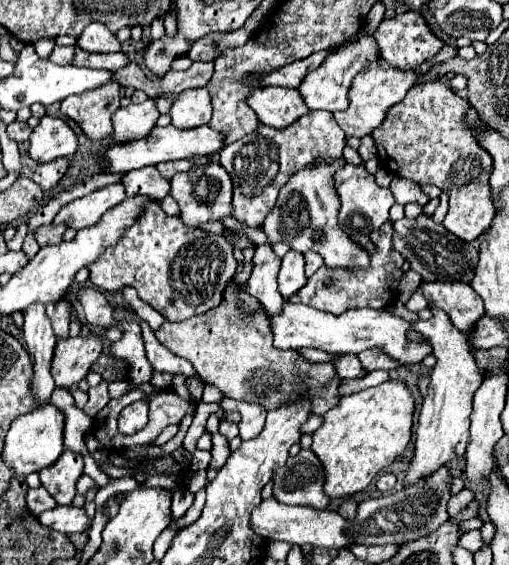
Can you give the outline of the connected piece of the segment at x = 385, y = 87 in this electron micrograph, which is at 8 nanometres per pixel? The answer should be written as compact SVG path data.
M447 45L447 47L443 47L431 61L427 61L427 63L415 67L415 69L405 69L405 71L401 71L401 69L389 65L389 63L379 55L375 61L371 61L371 63L369 63L361 73L357 73L357 77L353 79L351 91L349 91L349 107L347 107L345 111L333 113L335 119L337 119L337 123L339 123L339 127L345 131L347 137L365 137L365 135L369 135L375 127L379 127L379 123L381 123L383 117L387 115L387 109L389 109L391 105L395 105L395 103L403 101L405 93L417 83L417 79L419 79L421 75L429 73L435 65L439 65L439 63L443 63L443 61L455 57L455 55L457 55L455 47L449 47L449 45Z

